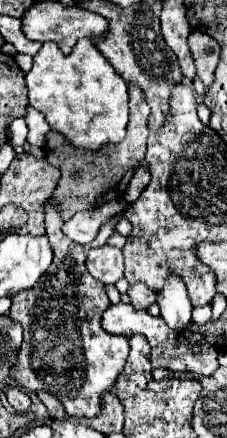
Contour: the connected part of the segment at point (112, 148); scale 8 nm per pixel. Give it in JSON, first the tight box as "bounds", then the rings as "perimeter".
{"bounds":[47,85,149,221],"perimeter":[[[129,85],[129,125],[127,125],[127,135],[119,145],[107,145],[107,149],[99,151],[85,151],[85,149],[73,149],[65,137],[57,131],[47,133],[47,159],[53,161],[55,165],[61,161],[61,179],[53,191],[53,197],[61,205],[61,217],[69,221],[75,213],[95,209],[107,201],[121,201],[125,197],[127,185],[131,177],[135,175],[137,167],[145,159],[145,143],[149,137],[147,131],[147,117],[149,117],[149,105],[139,89],[131,89]]]}

